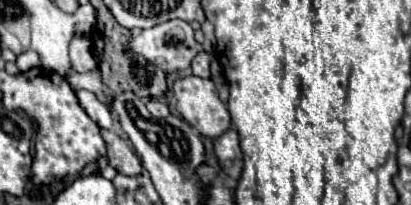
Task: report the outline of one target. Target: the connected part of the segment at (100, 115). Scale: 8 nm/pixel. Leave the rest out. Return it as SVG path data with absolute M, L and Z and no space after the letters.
M81 89L81 91L77 93L77 97L79 97L81 107L87 111L87 115L89 115L99 127L103 127L103 129L113 129L113 119L111 119L109 109L107 109L91 91Z

